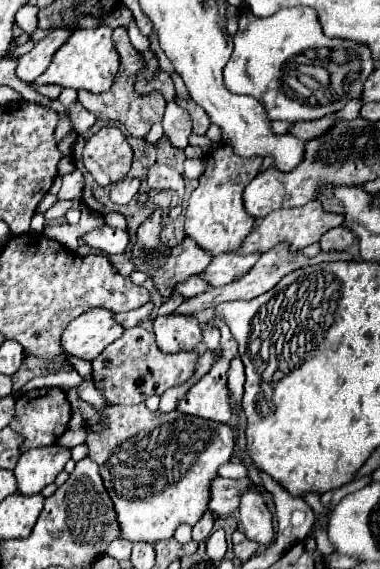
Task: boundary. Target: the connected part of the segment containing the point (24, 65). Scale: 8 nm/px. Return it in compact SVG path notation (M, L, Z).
M57 28L57 30L51 30L43 40L39 40L31 52L27 52L19 58L17 78L23 80L25 84L39 78L47 70L47 66L51 62L51 56L57 52L59 44L63 44L63 40L67 36L71 36L71 30Z

